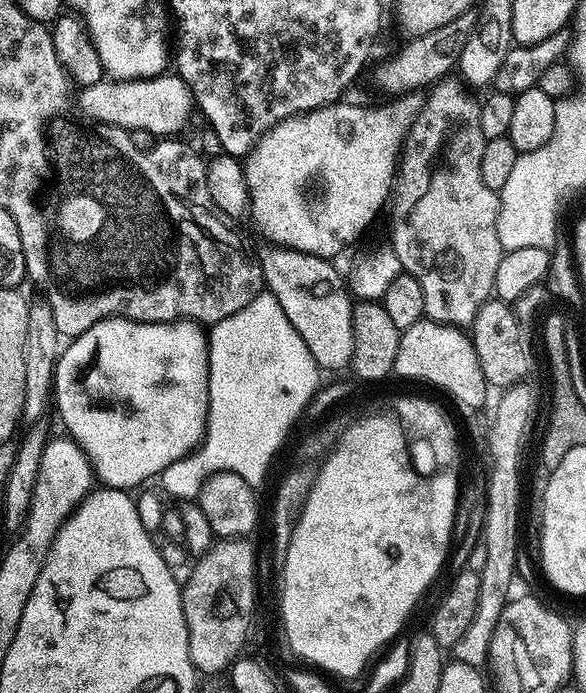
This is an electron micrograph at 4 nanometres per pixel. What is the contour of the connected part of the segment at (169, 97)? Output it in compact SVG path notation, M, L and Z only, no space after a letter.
M163 72L142 80L103 79L83 87L78 104L86 110L94 110L96 119L108 126L120 126L131 132L150 132L156 138L180 134L194 116L195 98L186 81L174 72Z

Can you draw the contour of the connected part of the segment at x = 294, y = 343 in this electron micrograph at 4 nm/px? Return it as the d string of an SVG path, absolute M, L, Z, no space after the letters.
M261 290L257 296L252 299L246 306L242 306L242 310L238 310L238 314L230 314L226 319L219 320L217 324L211 325L210 331L207 333L208 338L208 422L204 426L202 443L195 450L183 456L178 462L170 462L170 466L166 466L166 470L160 473L158 483L173 496L174 499L180 500L176 502L192 502L199 497L202 486L210 479L211 476L219 472L233 472L238 474L238 478L250 478L252 474L252 428L256 428L256 424L264 424L264 408L266 404L272 404L268 400L268 382L272 380L272 376L276 374L276 362L274 356L286 356L286 360L298 360L300 356L306 358L306 342L302 342L302 338L298 334L298 330L294 330L294 326L290 326L290 318L286 318L286 310L282 310L282 306L278 306L278 298L274 298L274 294L267 290Z

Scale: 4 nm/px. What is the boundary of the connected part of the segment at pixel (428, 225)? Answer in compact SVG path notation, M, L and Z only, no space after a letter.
M444 78L431 85L430 91L424 97L422 110L409 123L406 128L406 135L402 140L402 153L398 158L398 173L394 178L394 193L391 195L390 208L392 204L392 244L390 251L398 258L401 269L409 272L414 278L418 278L418 286L422 286L422 298L424 299L424 315L427 319L448 324L451 328L459 330L467 329L474 322L481 306L493 295L494 274L498 274L498 262L504 257L502 242L498 242L498 214L500 213L500 197L486 182L482 182L482 150L484 149L484 135L480 125L480 106L474 99L466 96L465 87L459 79Z

